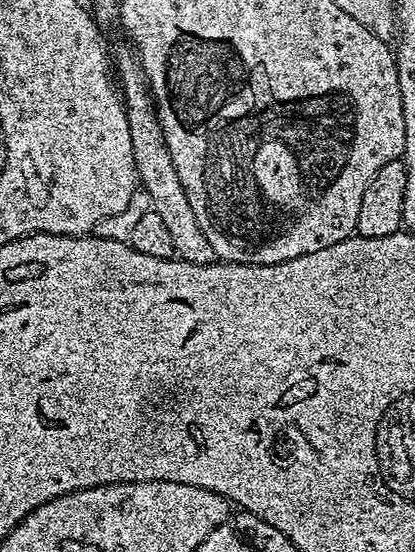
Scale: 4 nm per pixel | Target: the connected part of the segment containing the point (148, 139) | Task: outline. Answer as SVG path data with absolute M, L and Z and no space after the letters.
M124 47L118 50L117 58L115 54L115 76L119 81L119 96L127 114L127 126L131 130L131 154L135 154L135 170L140 187L151 198L151 210L163 218L167 231L171 233L174 257L196 264L212 264L217 260L217 255L211 242L207 242L207 234L203 234L203 226L199 226L195 218L195 210L191 210L191 202L187 202L187 194L179 182L175 164L171 162L171 154L159 126L157 105L149 93L149 83L145 81L137 53L132 47Z

